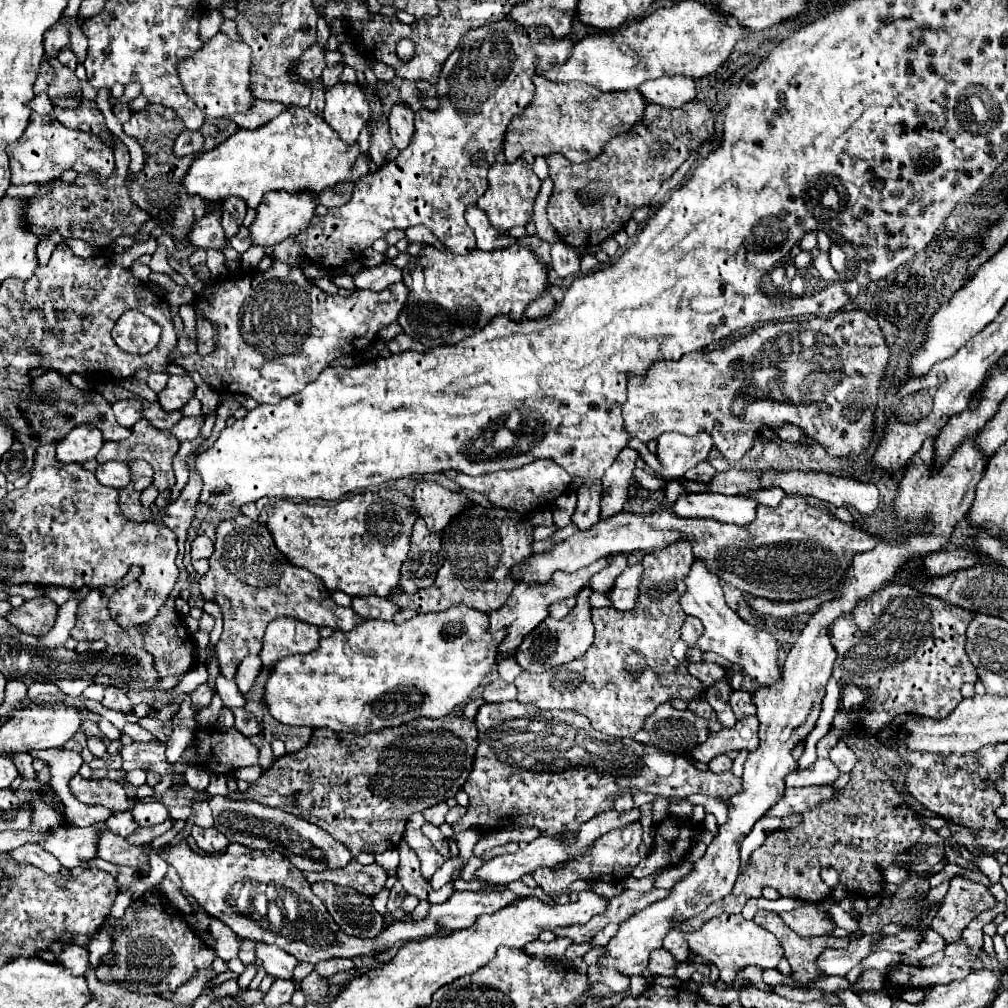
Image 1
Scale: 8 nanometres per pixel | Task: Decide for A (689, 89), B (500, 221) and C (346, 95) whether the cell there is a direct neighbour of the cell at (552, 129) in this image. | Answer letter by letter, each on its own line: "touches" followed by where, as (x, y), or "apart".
A: touches (642, 95)
B: touches (510, 163)
C: apart

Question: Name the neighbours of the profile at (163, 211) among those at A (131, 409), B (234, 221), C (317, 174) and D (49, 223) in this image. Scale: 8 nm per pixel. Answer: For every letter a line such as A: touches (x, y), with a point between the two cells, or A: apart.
A: apart
B: apart
C: touches (186, 190)
D: touches (133, 201)

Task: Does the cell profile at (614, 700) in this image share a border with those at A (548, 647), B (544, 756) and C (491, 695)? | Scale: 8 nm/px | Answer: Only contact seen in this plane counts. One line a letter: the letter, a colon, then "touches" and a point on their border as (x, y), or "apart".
A: touches (573, 659)
B: touches (578, 713)
C: touches (516, 689)

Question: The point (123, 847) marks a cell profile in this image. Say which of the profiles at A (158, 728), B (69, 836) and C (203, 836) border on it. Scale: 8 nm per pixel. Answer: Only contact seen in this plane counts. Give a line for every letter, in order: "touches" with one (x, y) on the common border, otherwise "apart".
A: apart
B: touches (98, 842)
C: apart

